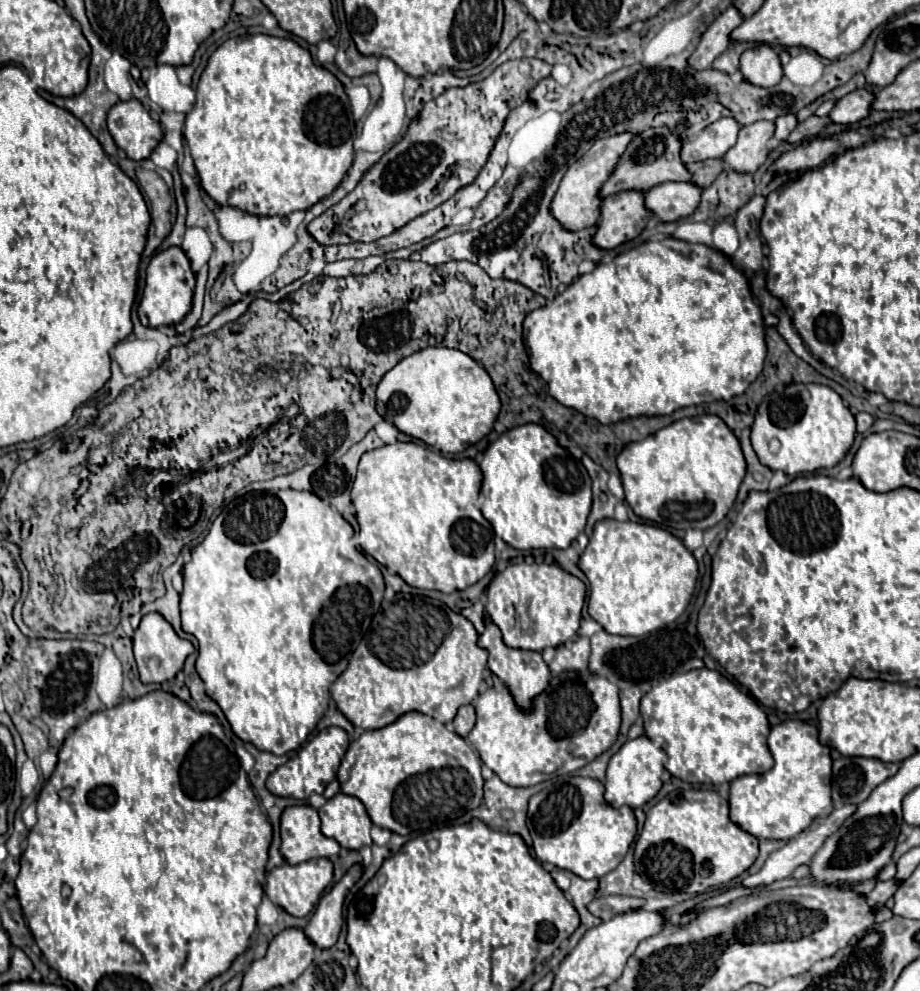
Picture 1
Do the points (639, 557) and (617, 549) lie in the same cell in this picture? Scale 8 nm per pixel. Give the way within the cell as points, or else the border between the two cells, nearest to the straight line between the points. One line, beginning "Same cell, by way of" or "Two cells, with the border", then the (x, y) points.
Same cell, by way of (631, 545)

